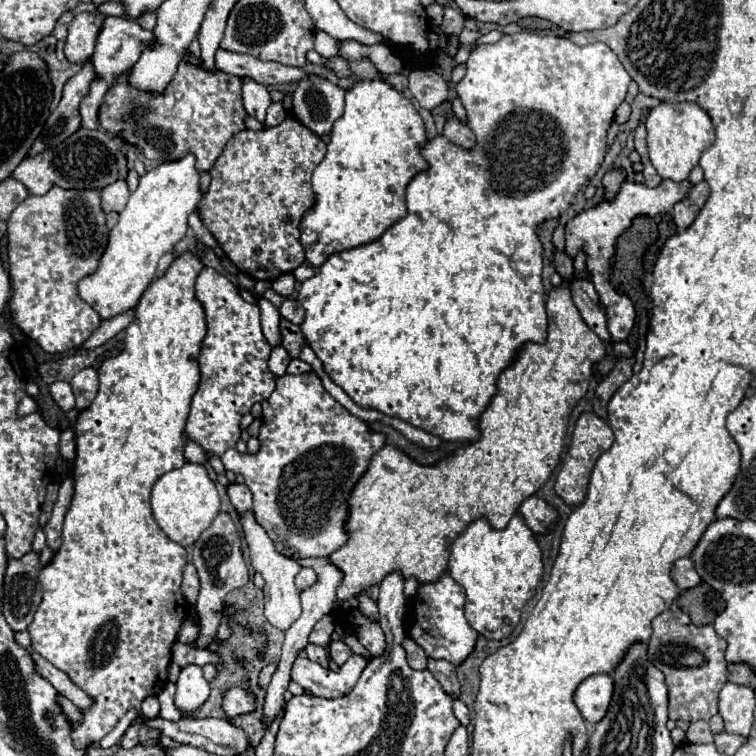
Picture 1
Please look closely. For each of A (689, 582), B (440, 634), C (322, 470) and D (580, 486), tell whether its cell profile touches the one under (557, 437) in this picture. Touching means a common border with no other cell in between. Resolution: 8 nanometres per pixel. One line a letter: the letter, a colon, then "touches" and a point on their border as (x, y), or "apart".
A: apart
B: touches (434, 581)
C: touches (349, 496)
D: touches (557, 467)

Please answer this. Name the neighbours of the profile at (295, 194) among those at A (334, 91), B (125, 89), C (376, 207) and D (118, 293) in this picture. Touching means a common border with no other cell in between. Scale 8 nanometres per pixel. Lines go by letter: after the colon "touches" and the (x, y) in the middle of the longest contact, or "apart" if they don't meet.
A: touches (305, 125)
B: touches (225, 145)
C: touches (313, 202)
D: touches (199, 202)

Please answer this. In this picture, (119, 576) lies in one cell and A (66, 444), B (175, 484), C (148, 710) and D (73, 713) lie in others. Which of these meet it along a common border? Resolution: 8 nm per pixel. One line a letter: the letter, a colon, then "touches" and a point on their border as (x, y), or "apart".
A: touches (75, 444)
B: touches (153, 514)
C: touches (144, 699)
D: touches (82, 719)

